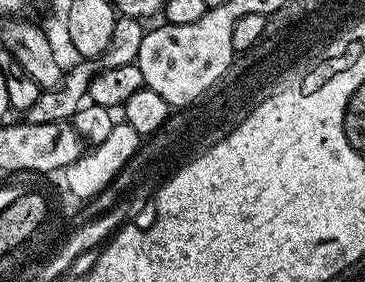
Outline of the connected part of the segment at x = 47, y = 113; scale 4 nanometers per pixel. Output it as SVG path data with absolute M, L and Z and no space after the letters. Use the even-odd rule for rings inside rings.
M116 17L113 24L113 40L109 40L109 48L105 48L105 52L100 58L83 60L76 67L66 71L59 86L51 89L40 89L33 108L25 111L26 121L33 124L53 124L54 122L66 122L74 119L77 111L84 105L89 84L99 75L100 70L121 68L125 64L138 63L144 33L145 26L142 21Z

